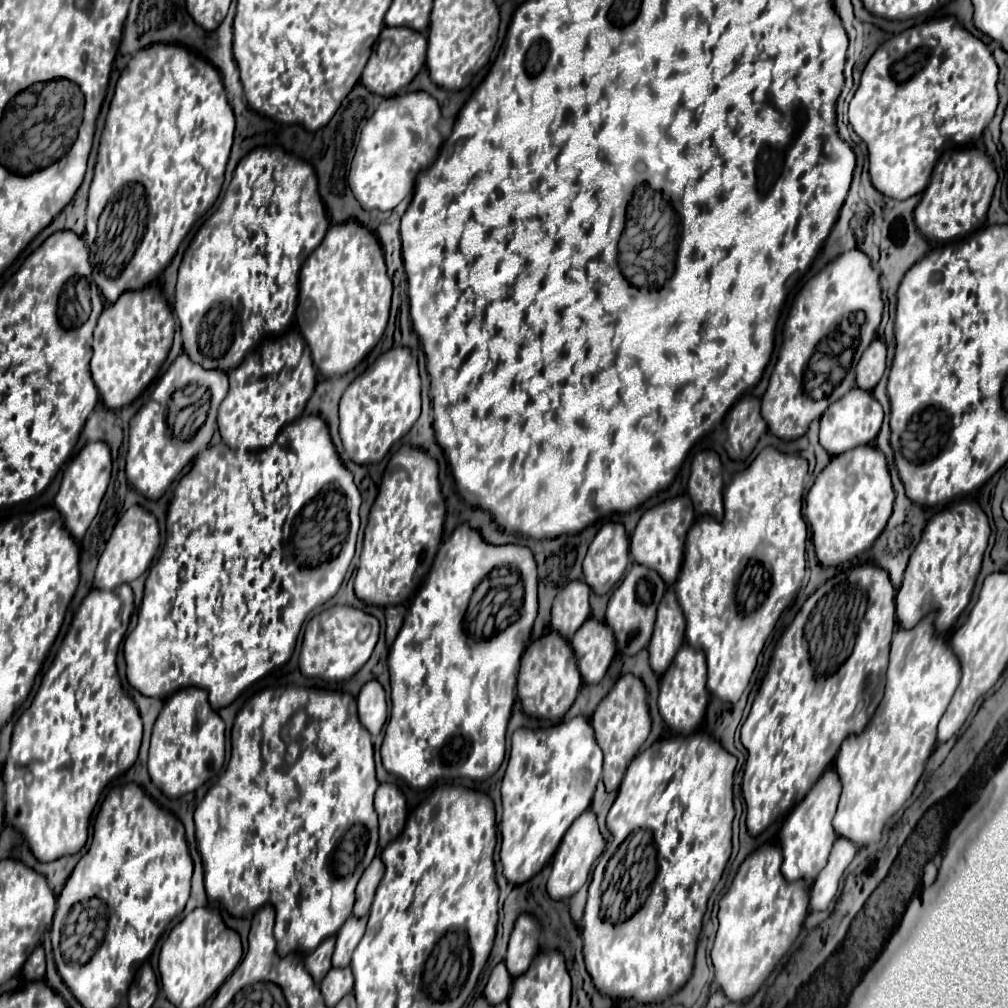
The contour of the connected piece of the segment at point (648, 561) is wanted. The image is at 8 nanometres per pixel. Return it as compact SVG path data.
M676 497L658 507L648 509L638 521L632 539L630 539L630 555L638 565L648 565L648 569L656 569L660 577L664 577L666 585L674 585L684 559L684 543L686 533L694 525L696 513L692 509L690 497Z

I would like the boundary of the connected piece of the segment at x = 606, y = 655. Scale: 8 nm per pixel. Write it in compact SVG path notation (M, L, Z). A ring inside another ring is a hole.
M590 617L574 633L570 643L578 661L582 681L586 685L600 683L616 653L616 643L608 625Z

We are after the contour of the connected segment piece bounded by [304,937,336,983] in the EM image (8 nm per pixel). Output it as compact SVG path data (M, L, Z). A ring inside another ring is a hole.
M328 937L324 939L316 951L308 953L306 959L304 959L304 965L306 965L306 971L312 975L312 979L316 983L320 983L324 979L324 973L328 973L328 969L332 969L332 951L334 951L334 943L336 943L336 937Z

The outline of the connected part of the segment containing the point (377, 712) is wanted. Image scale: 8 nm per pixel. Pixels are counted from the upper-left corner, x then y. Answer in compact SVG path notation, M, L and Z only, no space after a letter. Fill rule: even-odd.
M368 681L358 695L358 715L360 723L370 731L370 735L378 735L388 719L388 705L384 689L378 681Z

